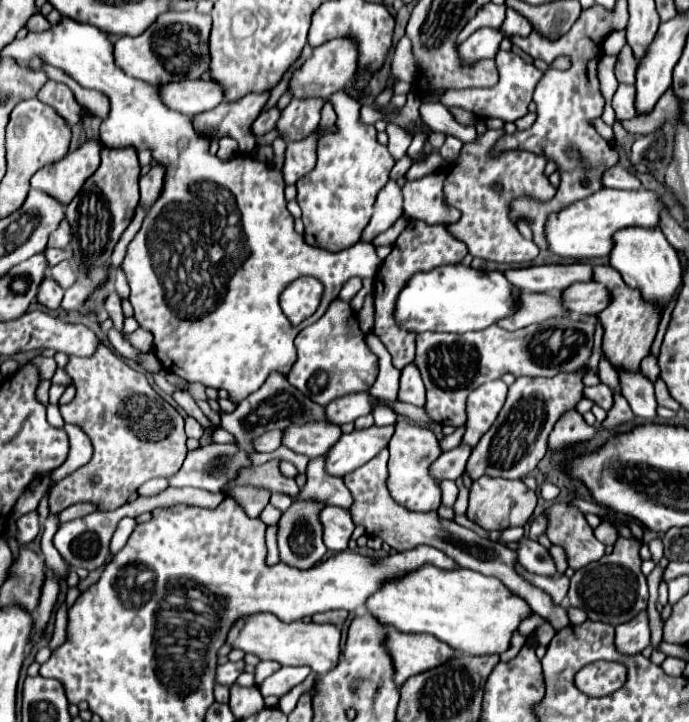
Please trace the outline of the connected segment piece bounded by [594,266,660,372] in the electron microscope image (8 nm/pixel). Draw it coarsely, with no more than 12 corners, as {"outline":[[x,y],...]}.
{"outline":[[594,266],[614,302],[598,314],[602,352],[638,372],[658,330],[658,310],[612,266]]}

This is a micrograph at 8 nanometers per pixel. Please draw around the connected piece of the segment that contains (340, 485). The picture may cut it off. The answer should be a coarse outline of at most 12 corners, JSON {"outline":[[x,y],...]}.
{"outline":[[312,458],[296,502],[350,506],[350,490]]}

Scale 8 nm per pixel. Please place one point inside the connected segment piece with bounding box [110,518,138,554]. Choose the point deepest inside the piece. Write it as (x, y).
(126, 527)

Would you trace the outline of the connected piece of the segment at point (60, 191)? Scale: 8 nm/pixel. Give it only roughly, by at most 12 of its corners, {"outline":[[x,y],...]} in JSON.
{"outline":[[86,140],[40,168],[30,186],[68,206],[98,170],[102,144]]}

